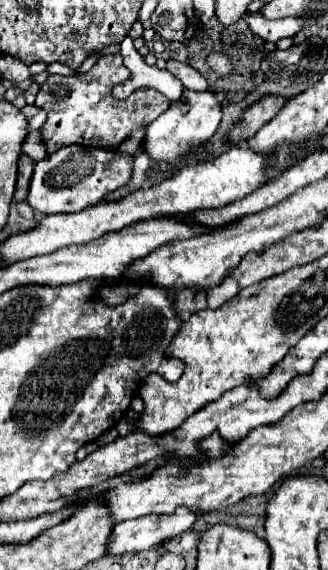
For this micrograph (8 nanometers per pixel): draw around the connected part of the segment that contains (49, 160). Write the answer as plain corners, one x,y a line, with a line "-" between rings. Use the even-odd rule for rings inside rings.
66,145
36,163
26,201
40,215
82,211
102,201
104,195
116,191
118,187
124,187
132,179
132,171
132,153
124,153
118,149
88,149
80,145

